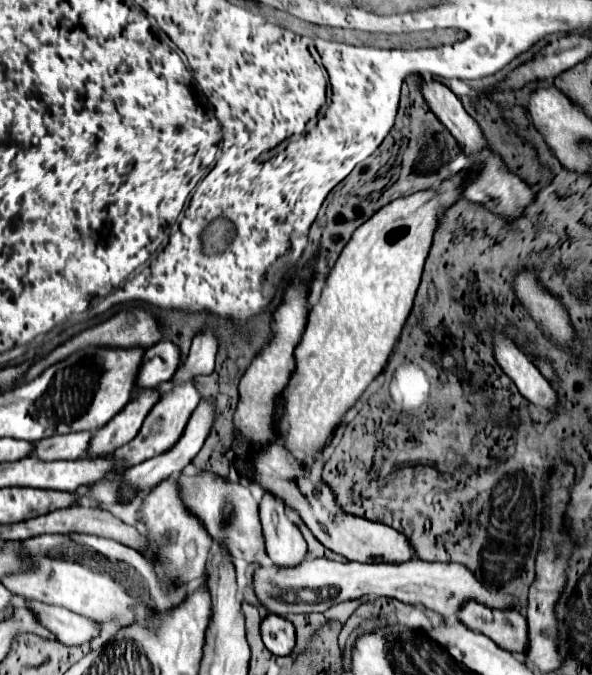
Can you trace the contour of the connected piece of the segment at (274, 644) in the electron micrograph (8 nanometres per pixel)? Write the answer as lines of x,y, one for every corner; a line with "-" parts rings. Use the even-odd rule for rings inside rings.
270,613
262,619
262,641
276,657
286,657
296,647
296,629
288,619

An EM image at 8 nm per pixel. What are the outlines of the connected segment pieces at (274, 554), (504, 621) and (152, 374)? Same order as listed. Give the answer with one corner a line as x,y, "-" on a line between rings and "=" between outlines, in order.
266,493
260,503
260,521
268,557
274,565
296,567
306,557
306,541
298,527
288,521
284,505
=
470,599
462,603
456,617
472,631
480,631
510,653
522,653
526,649
528,625
526,617
522,617
516,609
490,609
=
160,341
154,347
144,351
138,375
136,375
136,387
138,389
154,389
160,383
168,381
176,367
180,365
180,351
172,341

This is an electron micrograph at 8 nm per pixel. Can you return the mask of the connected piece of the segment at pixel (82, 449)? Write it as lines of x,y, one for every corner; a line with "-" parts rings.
90,431
82,433
68,433
68,435
52,435
50,439
40,439
34,443
34,455
36,459
42,461
60,461
60,459
80,459
86,455
88,441
90,441

